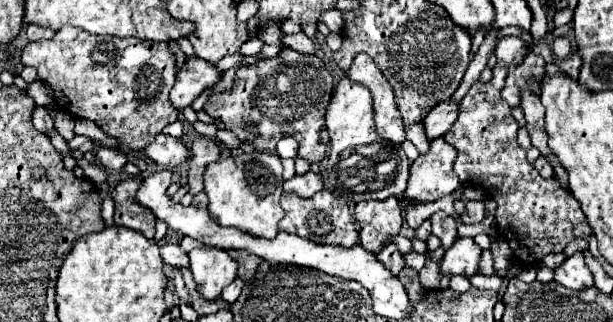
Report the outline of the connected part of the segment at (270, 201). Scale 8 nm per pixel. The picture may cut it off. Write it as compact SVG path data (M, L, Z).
M244 152L206 166L204 192L208 196L208 212L222 226L234 226L242 232L272 238L278 232L278 222L284 218L280 206L282 196L282 164L276 152Z

